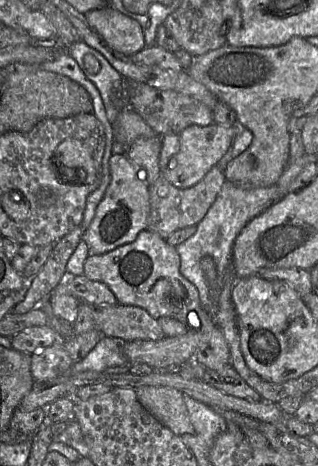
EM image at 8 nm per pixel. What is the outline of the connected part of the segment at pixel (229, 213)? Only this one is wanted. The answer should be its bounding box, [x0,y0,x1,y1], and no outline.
[175,179,279,317]

